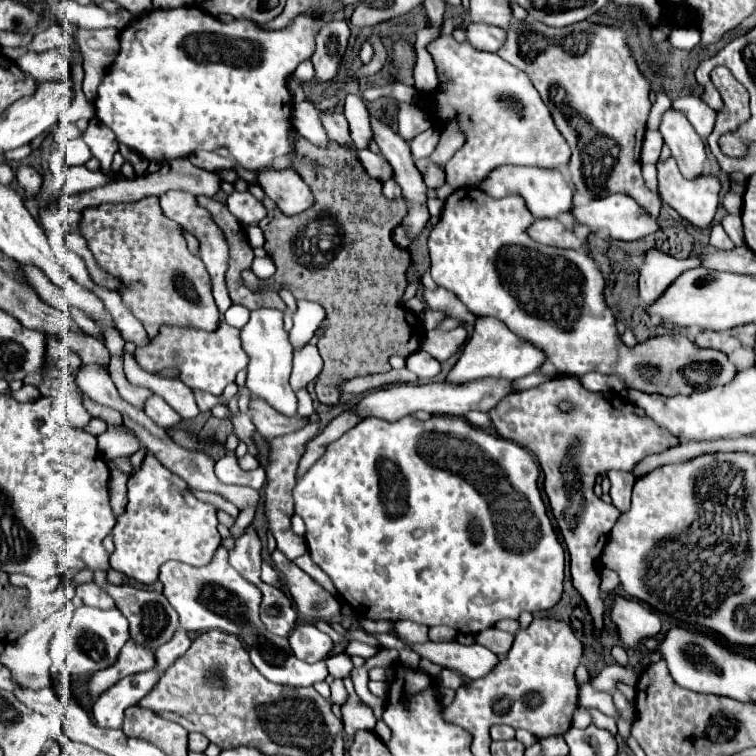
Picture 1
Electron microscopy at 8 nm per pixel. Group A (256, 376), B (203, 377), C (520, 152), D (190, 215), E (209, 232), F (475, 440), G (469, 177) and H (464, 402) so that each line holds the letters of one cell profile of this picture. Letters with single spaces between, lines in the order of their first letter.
A
B
C G
D E
F
H

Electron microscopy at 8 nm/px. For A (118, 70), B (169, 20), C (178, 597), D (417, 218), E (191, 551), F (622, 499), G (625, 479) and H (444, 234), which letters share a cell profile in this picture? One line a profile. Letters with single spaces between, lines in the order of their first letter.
A B
C
D
E
F G
H

